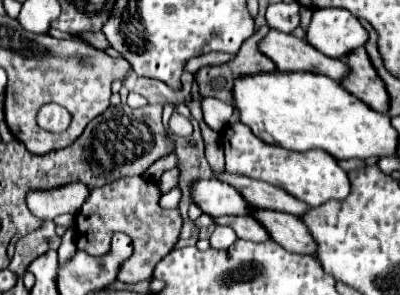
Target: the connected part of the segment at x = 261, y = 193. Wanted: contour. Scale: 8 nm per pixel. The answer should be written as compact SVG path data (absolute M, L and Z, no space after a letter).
M224 170L214 172L214 178L218 178L218 180L230 184L232 188L236 188L242 194L242 198L246 198L248 204L252 204L252 206L278 210L278 212L288 212L288 214L294 214L294 216L302 216L308 210L306 204L302 204L300 200L296 200L288 192L282 192L282 188L270 186L266 182L250 180L248 176L230 174L230 172L224 172Z

